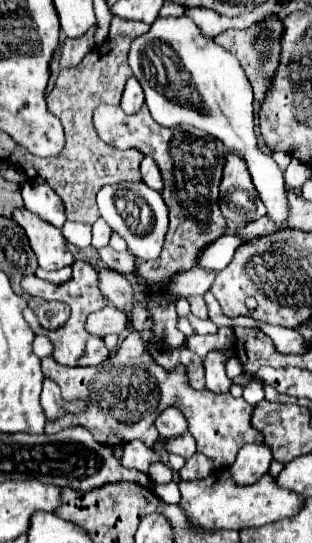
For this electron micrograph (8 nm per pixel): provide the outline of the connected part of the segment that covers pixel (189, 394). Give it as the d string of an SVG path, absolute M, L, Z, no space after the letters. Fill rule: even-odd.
M135 331L127 339L131 339L131 345L125 347L121 345L121 351L99 363L99 367L63 367L55 363L53 357L41 359L45 377L61 387L63 399L65 401L81 399L87 405L87 409L81 415L67 413L59 421L47 423L45 433L53 435L67 427L81 425L87 431L91 431L91 435L103 445L123 447L125 443L139 439L153 449L155 443L159 441L159 435L155 431L155 419L167 407L179 407L189 423L191 435L197 441L199 453L207 455L217 469L229 467L245 443L263 443L263 433L251 427L253 405L249 405L243 397L235 399L231 393L217 395L209 389L197 391L193 389L187 377L187 367L177 365L175 369L167 371L151 359L151 355L143 349L143 343L139 341Z

